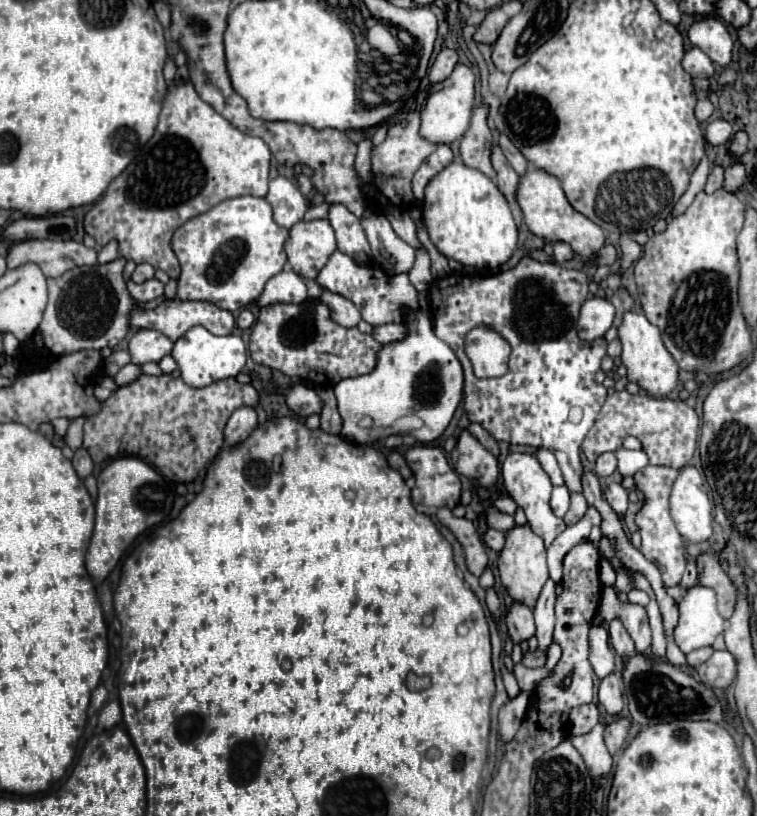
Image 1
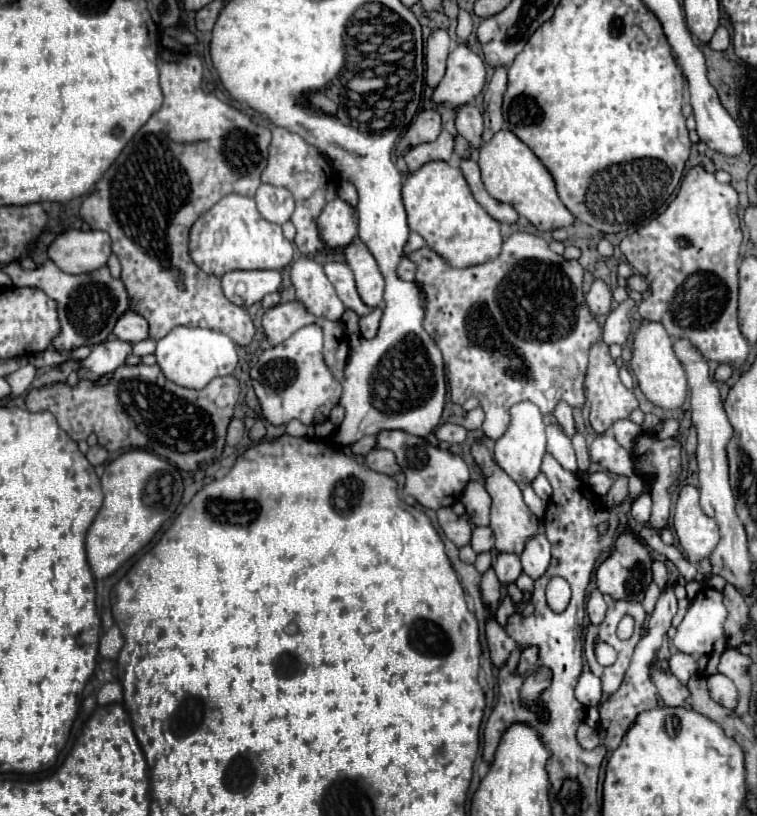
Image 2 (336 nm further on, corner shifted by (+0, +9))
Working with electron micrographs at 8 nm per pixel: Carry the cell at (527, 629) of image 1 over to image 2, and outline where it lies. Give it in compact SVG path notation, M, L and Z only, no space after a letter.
M500 553L496 557L496 565L494 571L498 575L498 581L508 587L510 583L516 583L516 579L522 573L522 565L520 565L520 557L512 555L512 553Z

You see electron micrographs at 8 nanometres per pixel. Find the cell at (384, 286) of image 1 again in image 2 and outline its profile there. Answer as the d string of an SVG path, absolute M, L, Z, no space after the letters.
M336 261L326 263L324 271L326 271L326 277L332 281L332 285L336 287L336 293L342 299L346 309L356 311L358 315L366 315L372 311L372 307L368 307L360 299L360 295L356 291L356 283L354 283L354 273L346 263L336 263Z

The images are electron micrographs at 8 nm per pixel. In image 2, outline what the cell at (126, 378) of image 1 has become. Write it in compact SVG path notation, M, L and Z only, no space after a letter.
M120 339L104 341L104 343L92 347L92 353L80 361L76 373L84 381L94 381L94 379L118 369L130 353L132 353L132 345L126 341L120 341Z

